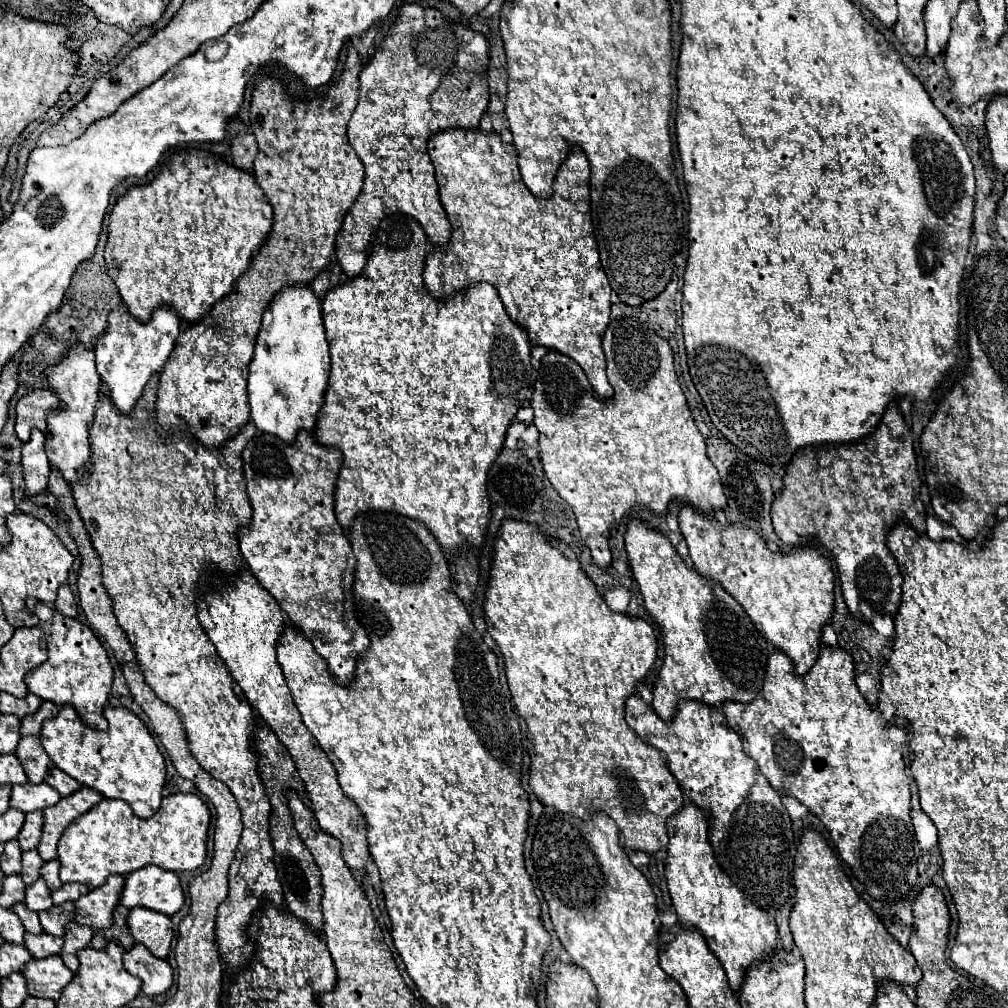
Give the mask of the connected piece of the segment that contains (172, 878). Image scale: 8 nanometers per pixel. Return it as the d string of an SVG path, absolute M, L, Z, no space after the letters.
M143 866L125 876L121 904L127 908L143 906L173 916L183 908L185 896L177 874L159 866Z

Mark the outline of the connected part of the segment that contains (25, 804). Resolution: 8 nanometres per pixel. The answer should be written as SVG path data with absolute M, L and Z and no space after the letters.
M17 784L13 786L11 794L11 808L21 812L33 812L33 810L45 810L61 800L61 794L51 788L49 784Z

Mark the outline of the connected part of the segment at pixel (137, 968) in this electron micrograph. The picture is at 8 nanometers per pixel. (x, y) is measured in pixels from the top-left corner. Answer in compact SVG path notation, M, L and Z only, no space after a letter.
M135 944L129 952L125 952L123 964L129 974L141 978L141 990L147 996L165 994L173 984L173 970L169 962L151 956L143 944Z

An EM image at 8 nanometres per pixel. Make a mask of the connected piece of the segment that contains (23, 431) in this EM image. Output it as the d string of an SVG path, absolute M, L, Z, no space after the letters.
M35 390L23 396L17 402L17 420L15 420L15 432L21 442L27 442L33 428L39 428L43 434L47 434L47 412L59 410L61 400L51 390Z

